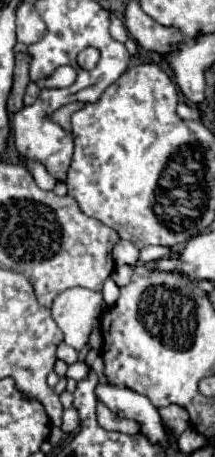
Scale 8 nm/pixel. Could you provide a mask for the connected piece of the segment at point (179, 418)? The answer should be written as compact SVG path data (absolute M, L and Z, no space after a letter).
M169 404L165 408L159 408L159 414L163 418L165 428L169 430L169 434L179 436L189 428L189 414L185 408L177 406L177 404Z

